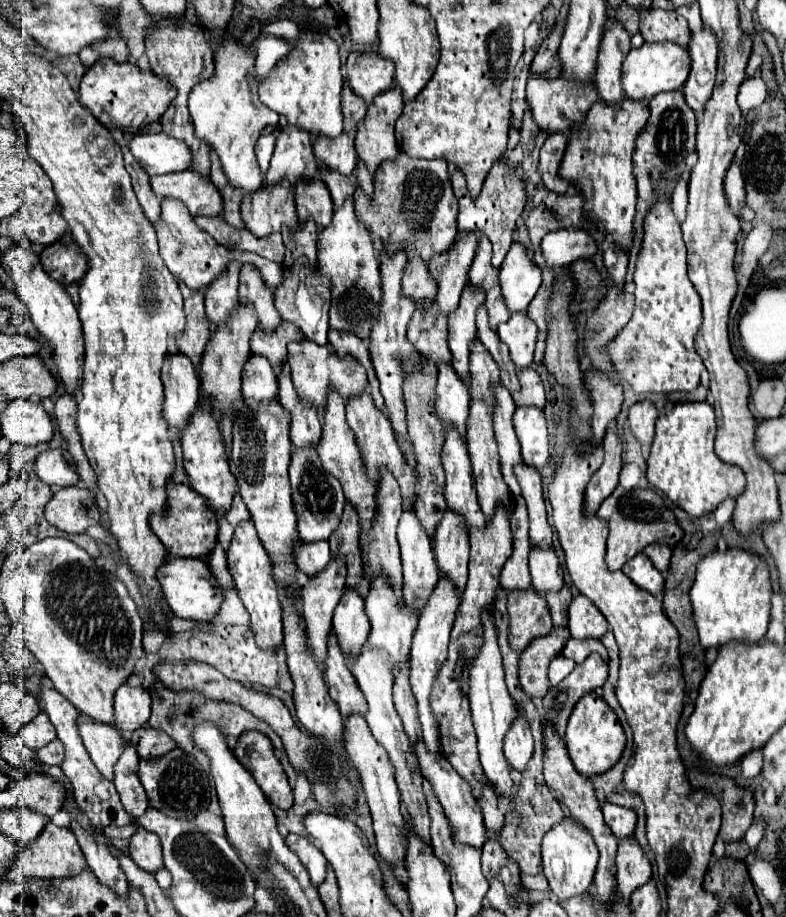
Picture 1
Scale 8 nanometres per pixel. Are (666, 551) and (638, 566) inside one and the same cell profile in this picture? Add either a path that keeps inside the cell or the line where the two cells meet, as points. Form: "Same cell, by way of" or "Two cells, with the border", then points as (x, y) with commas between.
Two cells, with the border (642, 553), (644, 553), (652, 561), (652, 564), (654, 564), (654, 566), (658, 570), (660, 570), (661, 573), (664, 574)

